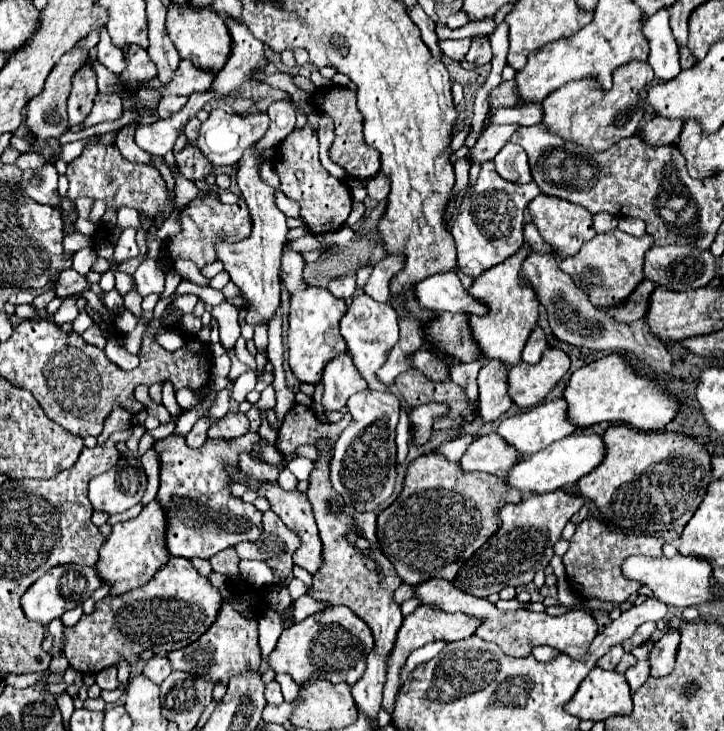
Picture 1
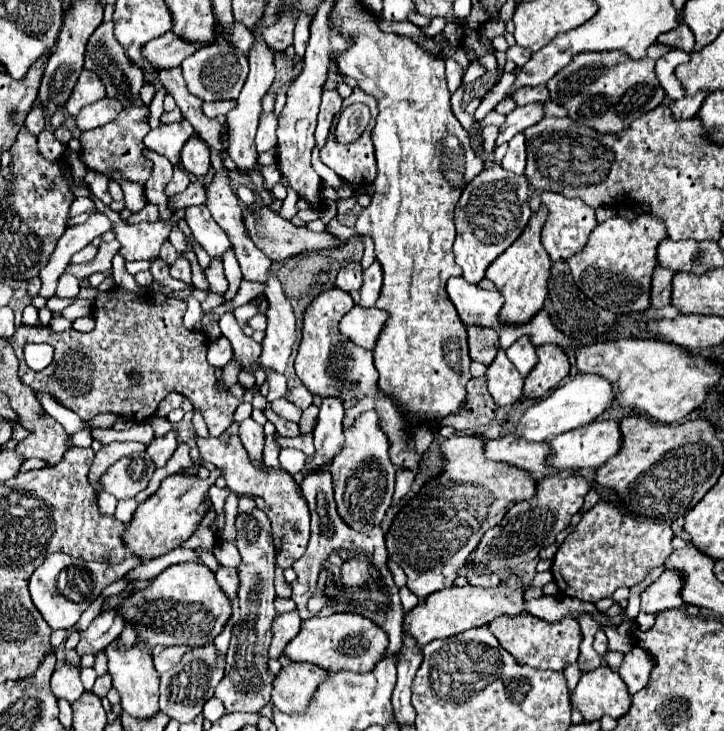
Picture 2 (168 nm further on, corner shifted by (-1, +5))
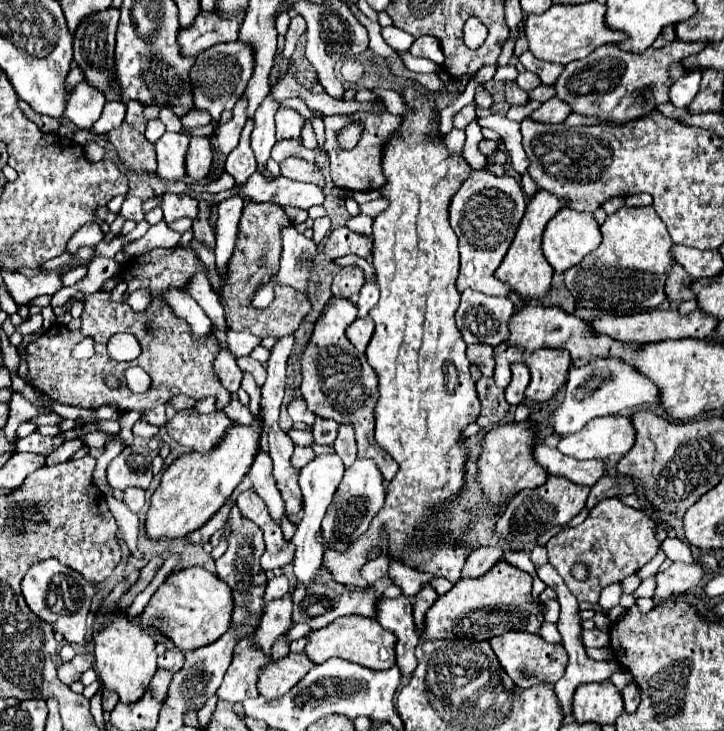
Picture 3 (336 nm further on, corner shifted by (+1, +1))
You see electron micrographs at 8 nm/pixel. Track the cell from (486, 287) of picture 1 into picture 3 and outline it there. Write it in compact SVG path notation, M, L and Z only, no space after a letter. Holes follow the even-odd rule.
M539 191L535 193L529 203L527 203L527 211L525 217L519 223L517 235L505 255L505 259L501 261L501 265L495 271L495 277L503 283L507 283L511 287L513 293L517 293L523 301L531 301L531 299L543 299L549 293L551 287L551 277L553 277L553 267L547 263L547 259L543 257L541 251L541 235L543 229L547 225L547 221L561 209L565 207L563 199L557 199L553 193L549 191Z

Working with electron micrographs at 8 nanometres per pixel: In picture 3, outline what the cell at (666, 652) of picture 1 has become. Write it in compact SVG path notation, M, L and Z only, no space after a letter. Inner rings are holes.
M629 683L629 685L621 691L621 695L623 695L623 701L625 701L625 711L635 711L637 705L639 705L639 701L641 701L641 697L639 697L639 687L637 687L635 683Z

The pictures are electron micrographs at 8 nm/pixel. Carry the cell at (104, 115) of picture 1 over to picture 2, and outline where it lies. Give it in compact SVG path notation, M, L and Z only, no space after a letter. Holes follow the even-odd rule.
M101 99L93 105L87 105L79 115L77 115L77 127L81 131L89 131L89 129L95 129L95 127L103 127L111 121L117 119L119 111L123 107L117 103L117 99Z

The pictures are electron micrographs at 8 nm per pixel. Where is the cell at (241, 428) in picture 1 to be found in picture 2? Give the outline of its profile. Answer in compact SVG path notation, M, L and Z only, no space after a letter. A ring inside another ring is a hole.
M245 419L239 427L239 433L241 433L241 441L249 453L251 463L255 463L255 467L259 467L259 469L265 469L265 463L263 463L263 443L265 443L263 427L257 425L253 419Z

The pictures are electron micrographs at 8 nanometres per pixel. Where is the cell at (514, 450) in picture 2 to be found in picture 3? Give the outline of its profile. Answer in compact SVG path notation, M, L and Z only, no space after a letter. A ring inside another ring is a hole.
M537 443L533 447L533 459L549 475L559 475L573 483L581 483L581 485L589 485L589 487L593 487L599 481L599 477L605 473L603 461L599 461L599 459L579 461L579 459L561 455L557 449L547 447L545 443Z

